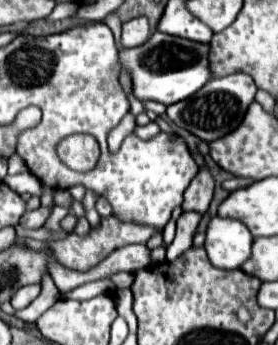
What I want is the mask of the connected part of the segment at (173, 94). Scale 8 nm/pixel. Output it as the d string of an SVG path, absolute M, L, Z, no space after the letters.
M153 32L145 44L119 50L119 72L129 72L131 92L137 100L155 100L169 106L189 98L211 78L207 54L209 44Z

